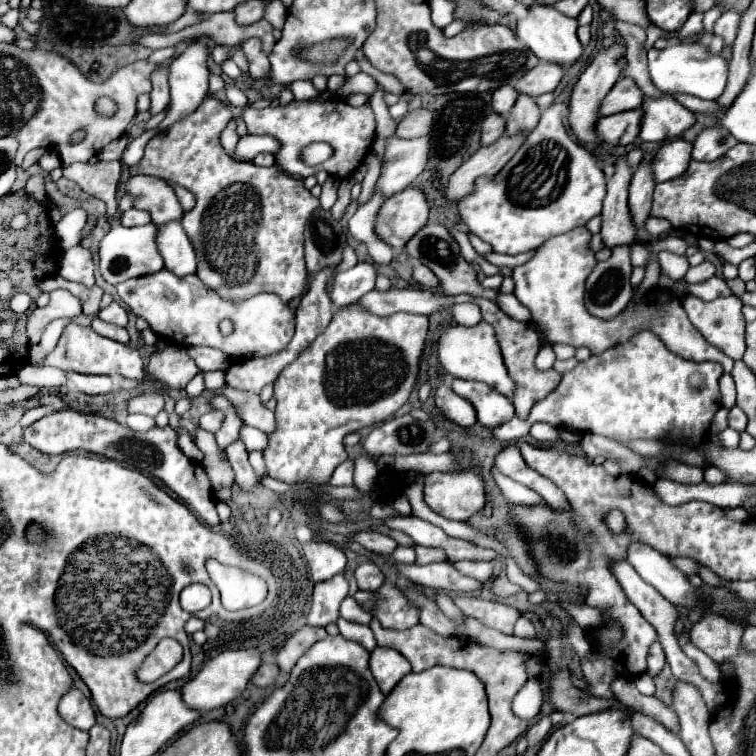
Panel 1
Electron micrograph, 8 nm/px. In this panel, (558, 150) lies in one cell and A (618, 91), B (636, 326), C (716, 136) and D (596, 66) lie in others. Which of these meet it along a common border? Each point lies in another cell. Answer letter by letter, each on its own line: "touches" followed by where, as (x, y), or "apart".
A: apart
B: touches (558, 234)
C: apart
D: touches (572, 135)

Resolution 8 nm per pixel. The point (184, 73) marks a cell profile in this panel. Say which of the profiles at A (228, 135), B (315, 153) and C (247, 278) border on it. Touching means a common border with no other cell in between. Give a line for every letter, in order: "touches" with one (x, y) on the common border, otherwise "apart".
A: apart
B: apart
C: touches (184, 118)

